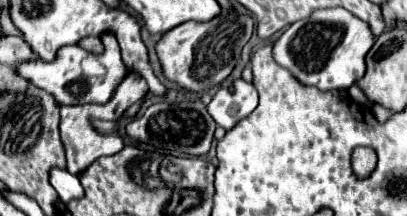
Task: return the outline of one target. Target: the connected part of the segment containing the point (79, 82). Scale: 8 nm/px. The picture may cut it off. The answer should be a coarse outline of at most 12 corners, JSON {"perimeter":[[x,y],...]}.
{"perimeter":[[114,33],[100,35],[104,75],[86,77],[78,45],[16,73],[58,105],[106,103],[128,75]]}

